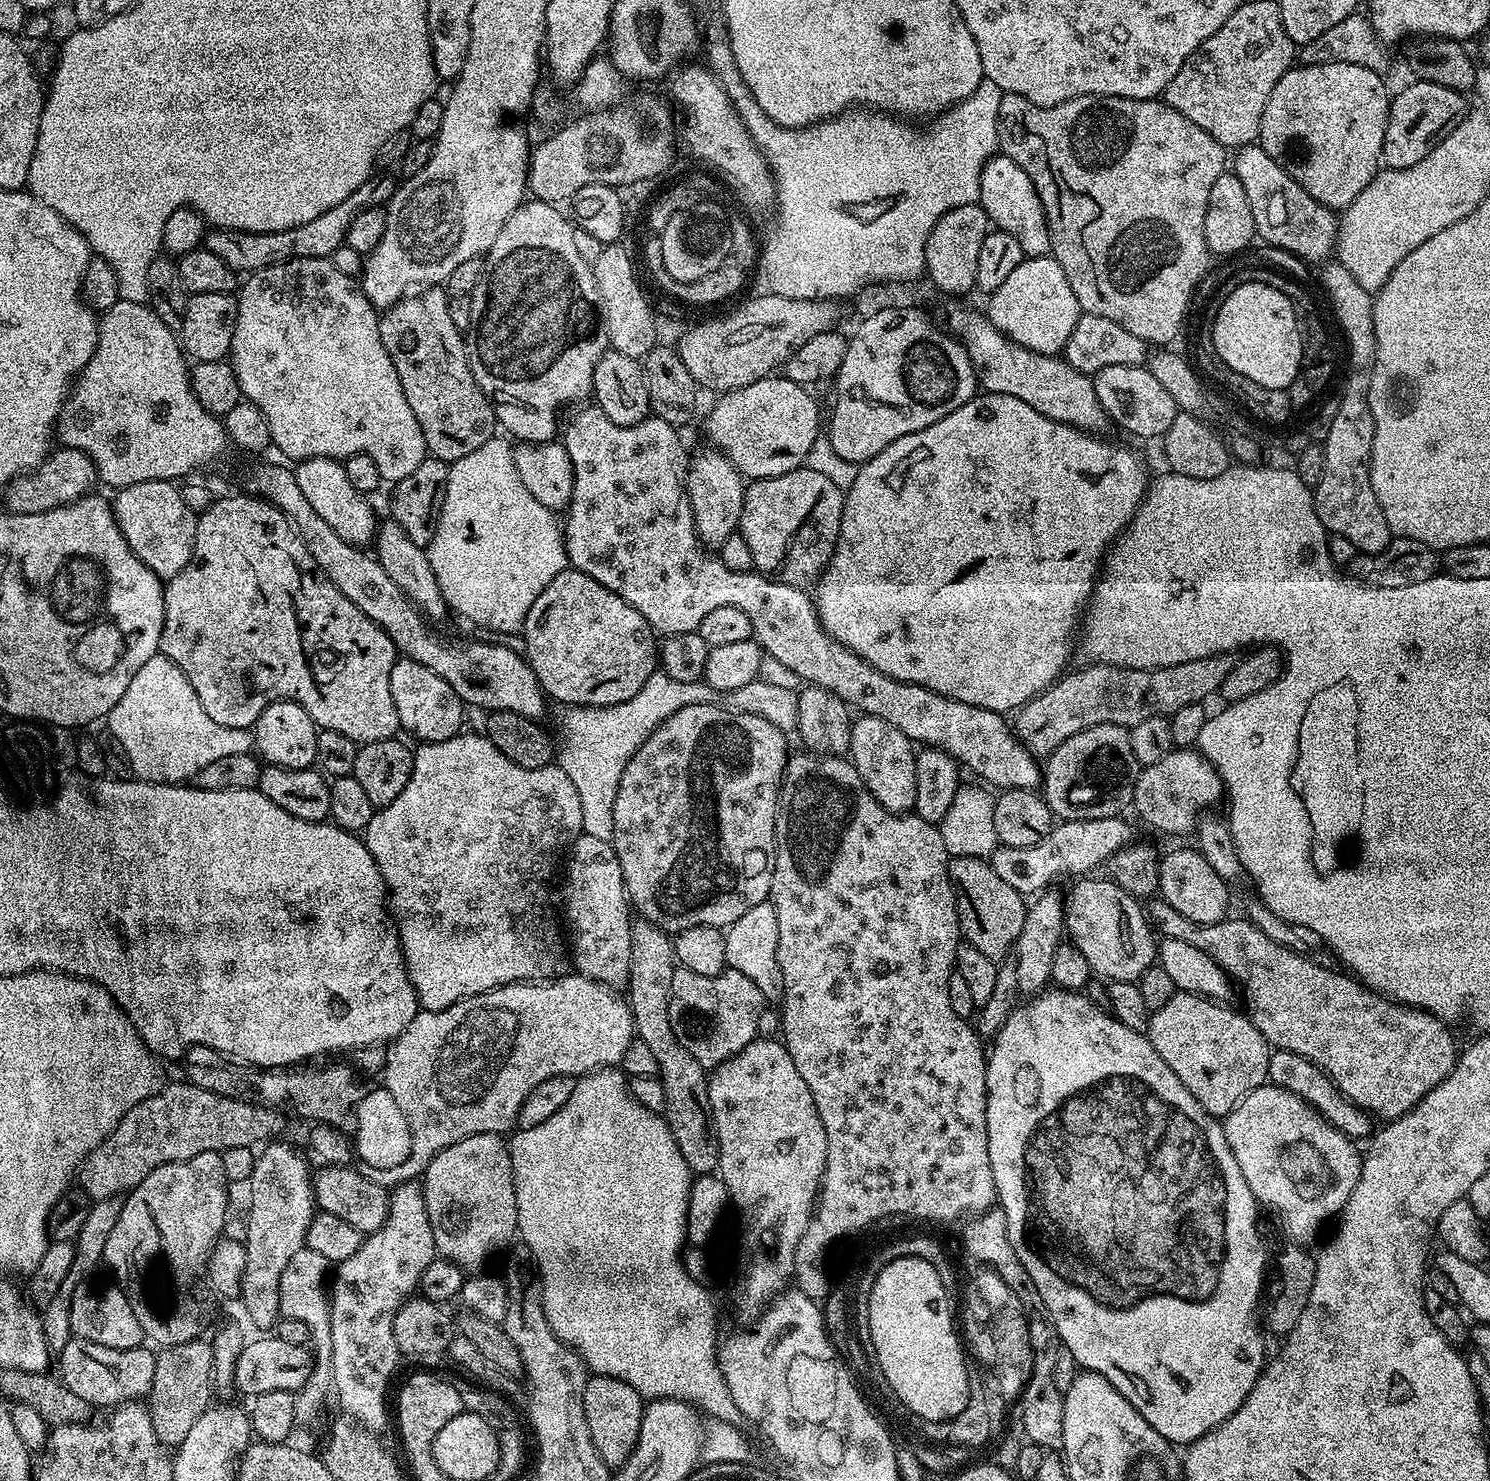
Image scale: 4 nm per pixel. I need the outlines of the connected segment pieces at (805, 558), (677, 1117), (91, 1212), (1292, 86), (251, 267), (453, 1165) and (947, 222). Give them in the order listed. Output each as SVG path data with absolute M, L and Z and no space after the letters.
M801 466L774 478L752 480L744 489L739 533L754 553L754 569L786 586L811 589L836 549L844 492L823 474Z
M633 919L626 999L632 1008L634 1032L642 1042L646 1042L646 1046L650 1046L654 1058L658 1058L662 1090L666 1090L666 1106L662 1115L674 1134L674 1142L678 1142L678 1150L682 1150L682 1158L686 1158L693 1173L706 1176L719 1169L720 1147L708 1105L709 1073L700 1065L698 1058L694 1058L694 1054L678 1042L678 1034L674 1034L674 1026L670 1022L670 986L674 986L677 967L673 937L649 920Z
M111 1196L109 1200L95 1201L89 1207L86 1214L86 1223L82 1230L78 1230L74 1241L74 1262L70 1262L70 1274L62 1281L62 1286L58 1289L58 1294L54 1294L50 1306L42 1309L40 1321L42 1330L46 1334L46 1342L53 1353L59 1354L64 1349L66 1342L74 1339L72 1327L70 1326L70 1306L78 1286L89 1279L88 1276L96 1267L101 1267L106 1250L106 1241L110 1239L110 1234L114 1230L114 1225L118 1223L118 1214L122 1214L123 1199L118 1196Z
M1350 62L1300 64L1289 68L1282 78L1278 78L1278 86L1274 86L1266 101L1266 110L1262 110L1260 147L1287 170L1290 178L1294 178L1310 198L1333 210L1348 208L1382 168L1382 146L1390 103L1390 91L1384 85L1384 79L1381 73Z
M373 174L368 177L350 198L338 202L338 206L330 206L326 214L318 214L310 222L302 226L294 226L290 230L281 232L238 232L226 228L213 227L205 235L203 247L210 250L210 254L218 254L226 266L230 266L237 274L251 274L262 270L266 266L281 264L284 260L294 258L322 258L323 260L335 257L338 249L345 247L350 230L350 222L362 214L362 210L379 208L387 205L395 194L398 180L392 174Z
M487 1132L467 1136L462 1138L462 1142L454 1142L454 1146L442 1150L429 1162L427 1170L422 1174L423 1180L422 1191L432 1233L436 1239L436 1250L443 1259L454 1262L459 1268L476 1270L491 1252L504 1247L507 1249L513 1243L518 1232L518 1206L512 1173L512 1155L508 1152L508 1144L503 1135Z
M978 202L967 204L966 206L958 206L946 214L942 214L942 218L938 218L938 222L934 222L934 230L930 230L930 238L926 242L924 270L927 279L932 279L932 284L938 291L945 292L948 296L964 296L968 291L973 291L976 288L978 253L982 251L982 242L989 230L990 221L988 215Z

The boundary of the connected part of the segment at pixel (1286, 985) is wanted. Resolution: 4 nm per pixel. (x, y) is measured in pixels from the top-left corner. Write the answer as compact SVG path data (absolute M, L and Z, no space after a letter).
M1162 898L1153 899L1151 904L1150 920L1161 937L1178 938L1190 942L1190 946L1198 946L1198 950L1210 954L1210 958L1222 966L1222 970L1238 985L1239 991L1240 988L1244 991L1246 1015L1273 1049L1290 1050L1314 1062L1314 1066L1321 1068L1336 1083L1344 1097L1377 1121L1397 1120L1409 1112L1426 1098L1426 1094L1430 1094L1430 1090L1434 1090L1434 1086L1438 1086L1438 1082L1446 1079L1456 1065L1458 1047L1448 1029L1451 1027L1437 1016L1431 1016L1420 1008L1398 1004L1387 996L1378 995L1343 971L1331 972L1331 967L1315 964L1302 954L1294 954L1294 950L1286 950L1286 946L1278 946L1278 942L1266 938L1266 934L1262 934L1262 930L1247 918L1225 918L1213 924L1199 924L1190 922L1190 918L1182 918L1182 914Z

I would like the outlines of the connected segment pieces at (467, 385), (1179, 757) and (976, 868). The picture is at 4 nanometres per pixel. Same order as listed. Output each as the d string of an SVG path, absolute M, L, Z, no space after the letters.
M428 286L415 294L405 295L403 300L380 316L380 333L382 346L386 346L394 368L398 370L402 390L406 390L406 402L410 402L410 410L414 410L414 418L418 418L418 426L422 426L426 446L435 459L451 462L466 458L466 454L493 439L495 432L492 431L498 428L496 409L487 394L474 382L466 336L458 330L458 326L454 326L454 318L450 318L450 296L443 287Z
M1176 748L1165 751L1161 760L1145 764L1136 777L1131 807L1152 828L1165 832L1168 836L1184 836L1195 829L1207 808L1221 803L1224 783L1216 773L1216 768L1198 750Z
M953 857L948 863L948 875L957 891L956 909L963 939L978 947L991 960L1003 961L1013 949L1024 926L1028 907L1025 897L994 873L991 863L983 857Z

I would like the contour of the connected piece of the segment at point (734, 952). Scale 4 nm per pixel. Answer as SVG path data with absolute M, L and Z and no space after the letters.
M770 902L753 906L746 910L738 922L729 924L724 932L726 942L726 962L731 971L746 974L754 986L762 993L769 1005L779 1006L784 1003L782 986L782 966L778 966L778 914Z

